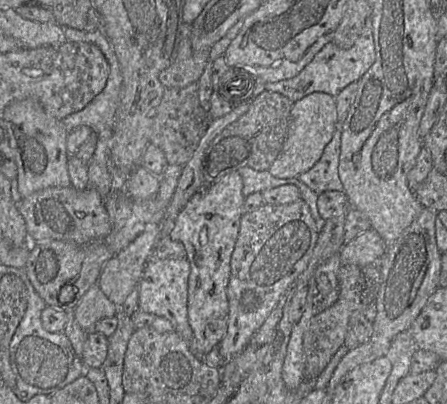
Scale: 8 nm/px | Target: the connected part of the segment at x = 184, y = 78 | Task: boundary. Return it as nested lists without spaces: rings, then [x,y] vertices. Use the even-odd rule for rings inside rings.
[[[180,22],[180,44],[177,57],[159,75],[160,82],[166,88],[184,88],[197,83],[210,62],[210,48],[198,51],[192,49],[190,25],[191,23]]]

